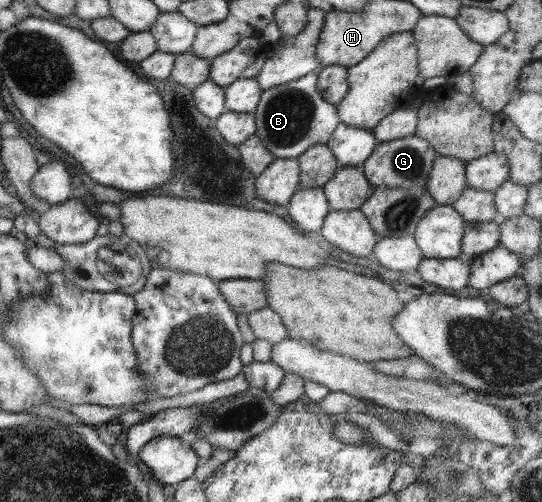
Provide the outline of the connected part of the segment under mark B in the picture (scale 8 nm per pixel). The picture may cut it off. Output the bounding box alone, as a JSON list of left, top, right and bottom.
[253,70,339,158]

